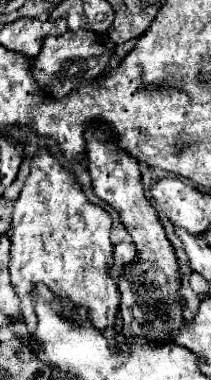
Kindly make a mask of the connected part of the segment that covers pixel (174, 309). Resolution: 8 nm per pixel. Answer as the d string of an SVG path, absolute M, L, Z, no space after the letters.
M92 126L86 132L86 142L88 142L88 172L92 178L92 188L96 192L96 196L100 200L104 200L108 206L112 206L118 214L122 224L126 226L126 230L130 232L134 244L136 244L136 260L132 264L128 264L128 268L122 268L122 272L116 276L118 282L118 290L122 294L120 300L120 314L122 314L122 326L124 326L124 336L126 338L146 338L150 342L172 342L172 332L180 330L184 316L182 316L182 296L178 294L180 290L180 272L178 272L178 260L174 254L172 244L166 238L166 232L158 220L158 214L154 210L154 206L150 204L150 200L144 194L144 186L142 186L142 174L140 174L140 166L138 162L128 156L126 152L118 150L116 144L110 140L110 134L102 128L102 126Z

